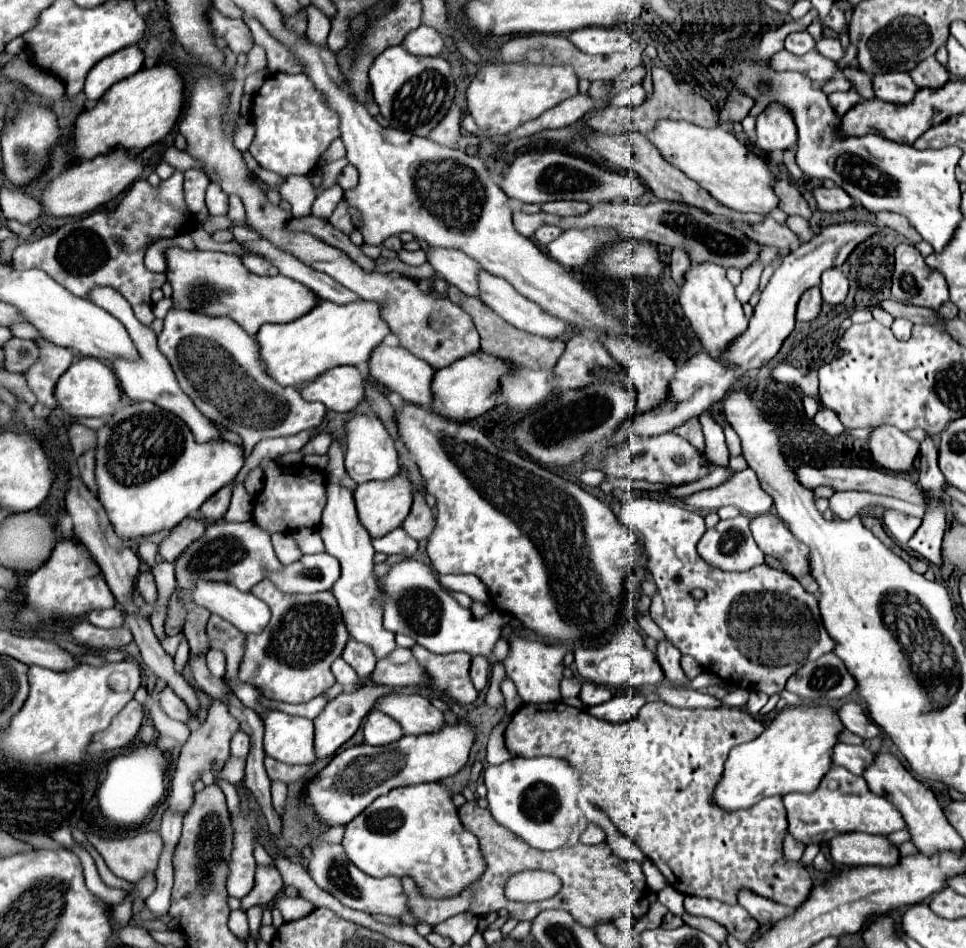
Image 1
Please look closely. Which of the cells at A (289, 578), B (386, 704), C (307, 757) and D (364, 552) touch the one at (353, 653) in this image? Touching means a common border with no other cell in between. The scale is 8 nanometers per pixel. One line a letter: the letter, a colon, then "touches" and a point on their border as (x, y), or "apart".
A: apart
B: apart
C: apart
D: touches (366, 646)

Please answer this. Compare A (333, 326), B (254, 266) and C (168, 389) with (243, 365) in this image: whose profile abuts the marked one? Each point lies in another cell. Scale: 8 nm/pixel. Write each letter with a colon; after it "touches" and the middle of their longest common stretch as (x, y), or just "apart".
A: touches (267, 374)
B: apart
C: touches (179, 382)

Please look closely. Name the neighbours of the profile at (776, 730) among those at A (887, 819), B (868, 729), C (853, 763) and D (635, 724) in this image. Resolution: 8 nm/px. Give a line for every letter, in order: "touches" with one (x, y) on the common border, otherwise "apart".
A: touches (810, 791)
B: touches (841, 721)
C: touches (831, 752)
D: touches (720, 777)

